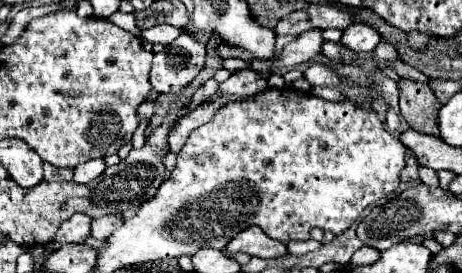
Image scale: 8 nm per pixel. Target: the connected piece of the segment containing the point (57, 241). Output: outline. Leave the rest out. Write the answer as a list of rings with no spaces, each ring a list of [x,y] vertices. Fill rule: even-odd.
[[[72,215],[68,221],[62,223],[62,227],[58,229],[58,235],[54,235],[54,239],[48,245],[52,245],[52,249],[60,249],[66,243],[80,243],[82,239],[86,239],[86,235],[90,235],[90,217],[84,215]]]

